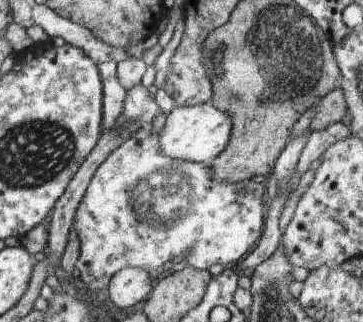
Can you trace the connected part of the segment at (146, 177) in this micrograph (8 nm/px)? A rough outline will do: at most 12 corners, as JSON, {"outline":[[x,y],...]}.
{"outline":[[142,129],[78,208],[76,272],[234,267],[266,185],[213,179]]}

